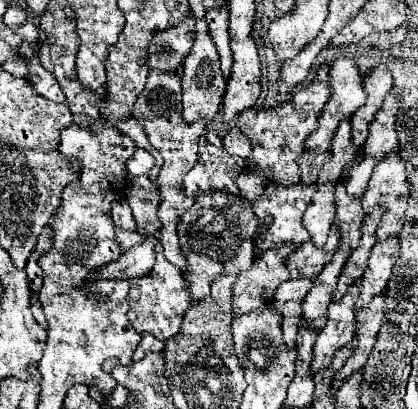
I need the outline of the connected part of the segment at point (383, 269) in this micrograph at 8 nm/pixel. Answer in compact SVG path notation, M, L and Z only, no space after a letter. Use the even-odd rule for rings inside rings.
M391 237L387 243L375 243L375 247L371 249L367 269L357 283L359 297L355 303L355 311L363 309L375 295L379 295L385 289L387 281L391 279L393 265L399 253L397 241L399 241L397 237Z

